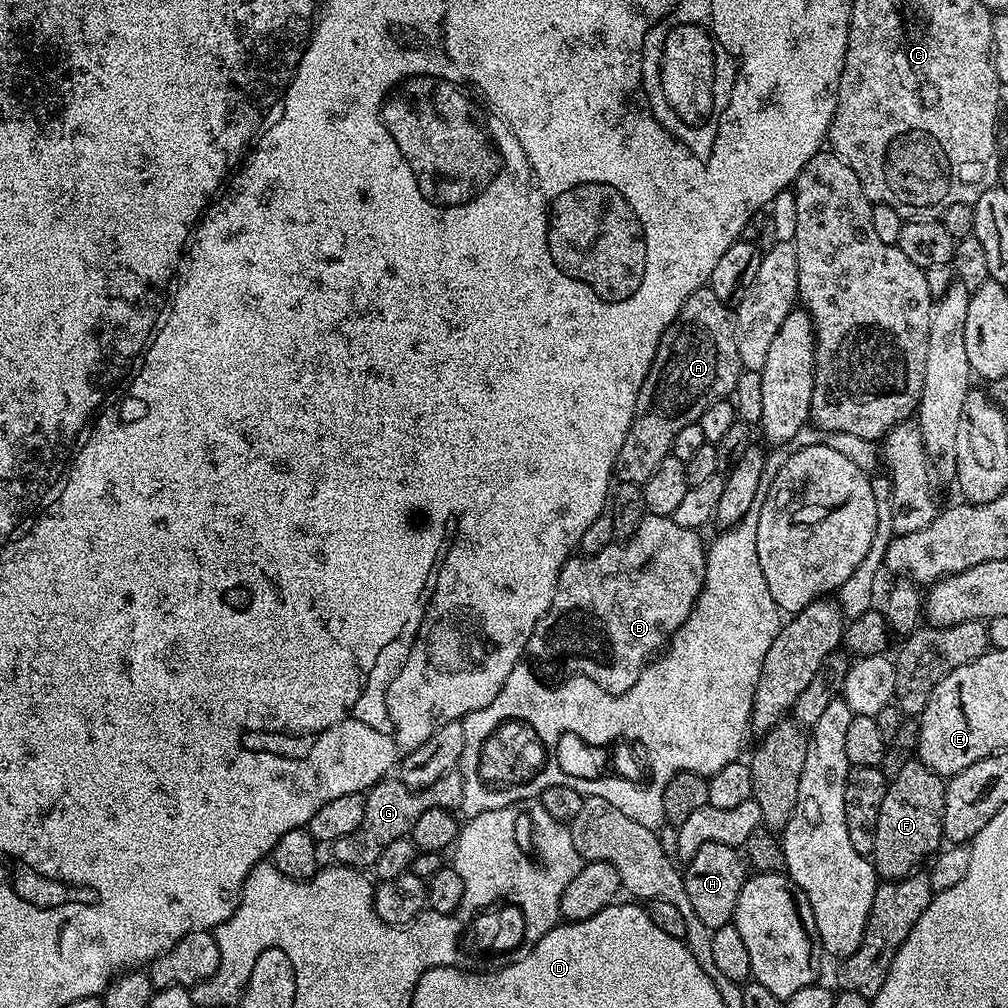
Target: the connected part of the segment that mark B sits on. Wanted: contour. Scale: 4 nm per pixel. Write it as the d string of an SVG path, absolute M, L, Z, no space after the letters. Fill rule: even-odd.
M645 515L643 522L630 539L608 544L593 556L583 554L569 556L568 561L564 563L558 574L558 582L550 606L546 610L546 614L542 614L542 618L534 626L534 634L530 634L530 642L527 646L530 656L532 652L532 656L536 660L564 660L565 666L569 668L567 670L569 673L590 678L608 692L625 692L630 686L634 686L634 682L640 677L643 668L665 647L672 635L683 626L690 610L696 605L696 599L704 585L704 565L706 563L706 544L705 541L700 541L700 535L701 533L697 529L678 526L670 516Z

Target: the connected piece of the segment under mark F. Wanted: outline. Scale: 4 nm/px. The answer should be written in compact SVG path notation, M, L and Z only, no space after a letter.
M911 759L897 770L896 777L893 775L889 779L886 798L882 798L882 810L878 810L878 826L874 830L874 850L870 859L881 881L901 880L913 875L924 859L927 861L940 851L944 840L945 777L927 768L920 759Z

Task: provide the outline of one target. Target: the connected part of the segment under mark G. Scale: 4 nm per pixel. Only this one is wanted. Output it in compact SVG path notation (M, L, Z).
M458 770L442 774L438 782L425 788L407 788L399 778L385 778L379 780L373 788L366 792L366 815L362 818L358 830L346 834L342 838L333 840L330 851L337 865L345 868L371 869L378 862L378 854L390 846L398 838L408 836L414 822L426 814L431 808L447 808L456 810L464 802L464 779Z

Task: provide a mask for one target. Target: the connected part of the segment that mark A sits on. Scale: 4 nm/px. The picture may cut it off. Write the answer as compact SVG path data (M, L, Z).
M710 286L694 290L694 294L686 298L682 310L678 310L678 318L674 318L674 322L670 322L670 326L662 334L660 345L654 354L654 362L642 382L640 393L636 396L634 418L630 422L626 442L622 442L622 450L618 450L615 479L619 482L634 482L641 486L645 484L650 474L658 470L662 458L670 455L678 430L682 430L682 426L697 423L700 415L712 405L714 398L731 397L735 393L741 371L733 309L724 304Z

